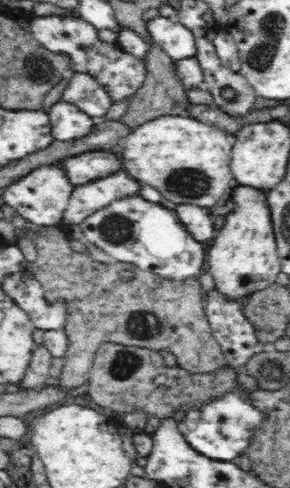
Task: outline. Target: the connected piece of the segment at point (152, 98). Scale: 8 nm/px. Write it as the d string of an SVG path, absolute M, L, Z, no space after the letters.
M152 39L151 43L147 43L147 45L149 49L145 58L143 58L146 70L143 83L132 95L131 106L127 113L122 116L125 124L129 124L129 126L139 126L164 115L187 117L187 110L185 109L191 104L186 97L185 90L177 82L175 72L173 72L174 61L169 58L169 55L160 48L155 40Z

